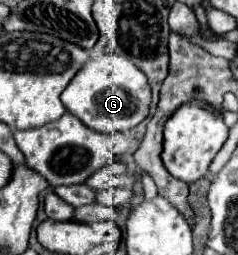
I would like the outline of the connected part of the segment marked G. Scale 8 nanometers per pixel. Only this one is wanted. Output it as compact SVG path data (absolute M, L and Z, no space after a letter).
M101 54L83 64L83 68L63 90L61 100L71 114L75 114L85 126L93 130L127 132L147 118L151 104L151 88L145 74L133 62L117 54Z

